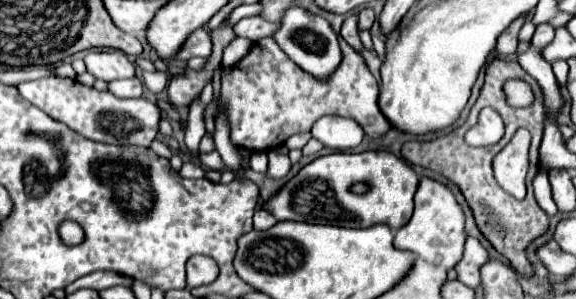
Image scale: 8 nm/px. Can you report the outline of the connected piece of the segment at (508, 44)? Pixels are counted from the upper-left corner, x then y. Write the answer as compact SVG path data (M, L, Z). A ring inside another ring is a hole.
M521 16L515 22L511 22L511 26L497 38L497 48L495 48L497 50L497 58L507 56L507 54L513 54L517 50L517 34L519 34L525 18L527 16Z

